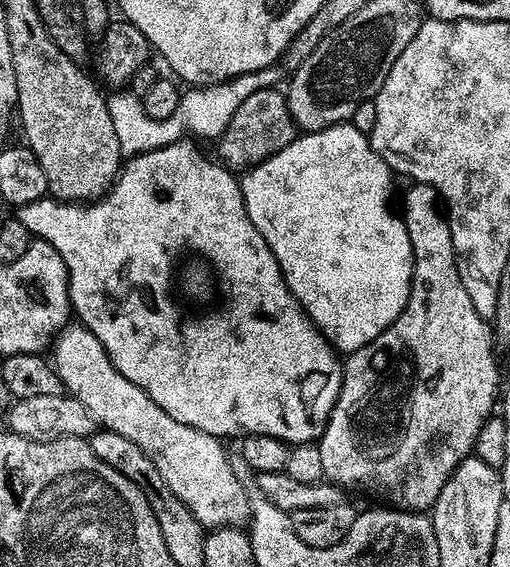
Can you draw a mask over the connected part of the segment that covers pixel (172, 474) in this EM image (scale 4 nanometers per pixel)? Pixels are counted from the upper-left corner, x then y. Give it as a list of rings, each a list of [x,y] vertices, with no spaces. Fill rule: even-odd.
[[[80,322],[62,328],[60,336],[51,345],[51,363],[65,383],[65,392],[83,402],[94,421],[104,429],[131,438],[155,467],[167,478],[167,486],[175,490],[179,502],[195,514],[207,530],[214,528],[241,528],[249,523],[249,497],[246,485],[235,474],[231,456],[225,453],[220,439],[198,428],[175,422],[135,382],[123,378],[111,362],[107,350]]]

